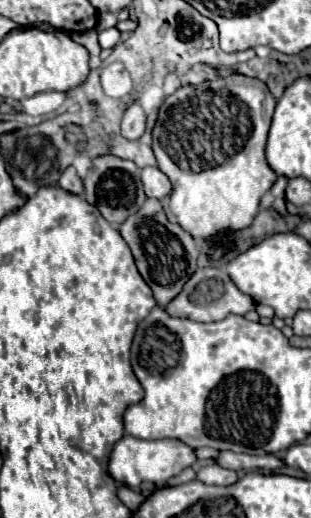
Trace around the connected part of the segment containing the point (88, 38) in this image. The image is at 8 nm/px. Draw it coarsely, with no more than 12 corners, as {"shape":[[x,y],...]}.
{"shape":[[97,30],[75,32],[71,38],[83,44],[91,56],[99,56]]}

